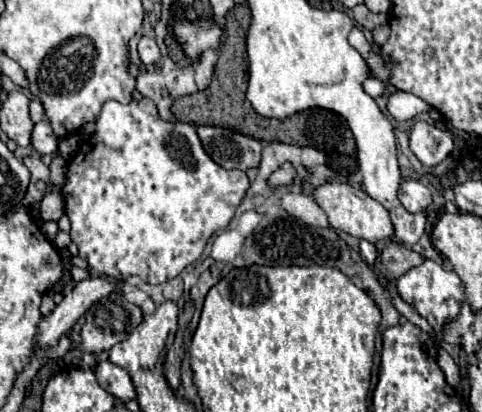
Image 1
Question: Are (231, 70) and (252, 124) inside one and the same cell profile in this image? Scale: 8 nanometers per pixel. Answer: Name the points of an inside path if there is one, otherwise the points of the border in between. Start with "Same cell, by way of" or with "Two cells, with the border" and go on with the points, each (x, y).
Same cell, by way of (243, 125)

